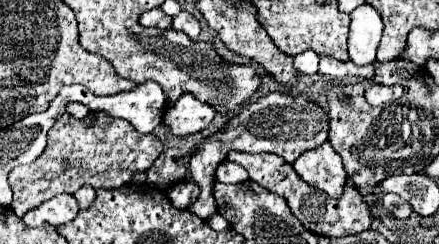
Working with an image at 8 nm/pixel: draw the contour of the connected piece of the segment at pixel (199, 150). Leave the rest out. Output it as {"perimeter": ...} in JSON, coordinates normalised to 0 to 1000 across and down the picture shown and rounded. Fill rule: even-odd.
{"perimeter":[[[604,385],[572,426],[554,426],[549,459],[531,475],[508,533],[490,541],[472,574],[453,582],[431,648],[431,705],[440,746],[458,770],[444,836],[426,844],[431,869],[449,877],[453,893],[476,893],[490,869],[490,697],[503,664],[517,656],[517,631],[540,623],[622,623],[640,639],[649,664],[667,672],[681,631],[731,598],[749,549],[749,484],[745,467],[699,402],[699,385]],[[736,492],[736,500],[731,500]]]}

